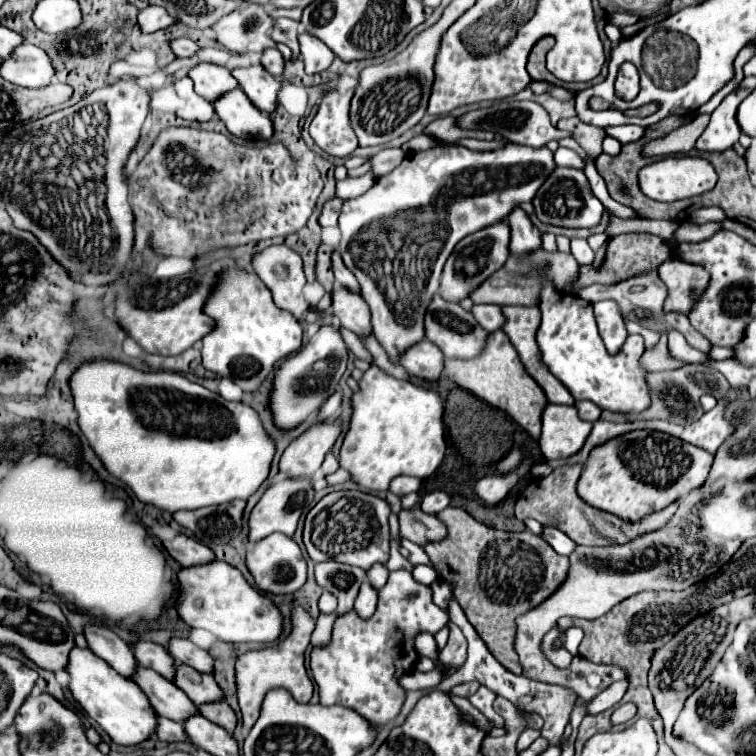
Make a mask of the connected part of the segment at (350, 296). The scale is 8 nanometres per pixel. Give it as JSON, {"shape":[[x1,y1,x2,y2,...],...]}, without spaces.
{"shape":[[337,288,331,294,331,308,333,308,333,316,351,332,355,332,357,336,365,336,371,332,371,320,369,320,369,306,365,304,365,300,347,288]]}

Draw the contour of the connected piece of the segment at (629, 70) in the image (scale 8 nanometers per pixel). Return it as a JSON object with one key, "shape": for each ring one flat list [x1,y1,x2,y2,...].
{"shape":[[625,62,619,68,617,80,615,80,615,92,621,100,633,100,639,94,639,72,633,64]]}

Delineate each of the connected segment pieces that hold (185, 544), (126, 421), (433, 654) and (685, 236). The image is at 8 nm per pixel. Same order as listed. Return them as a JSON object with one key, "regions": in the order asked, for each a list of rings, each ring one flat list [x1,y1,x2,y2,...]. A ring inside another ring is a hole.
{"regions":[[[177,534,171,542,163,542,163,548,165,548,165,550,169,552,169,556,173,556,183,568,207,564,207,562,213,560,213,552,211,552,205,544,193,540,193,538,189,538,189,536,185,536,185,534]],[[93,358,89,362,83,362,69,378,69,388,73,394,73,404,75,404,75,412,77,412,77,424,81,428,81,432,85,434,85,438,89,440,89,446,95,450,95,454,99,456,99,460,103,462,103,466,107,468,107,472,115,478,119,478,121,482,125,482,133,494,143,502,143,504,151,504,159,510,167,510,167,512,177,512,177,510,197,510,203,506,213,506,213,504,225,504,229,500,247,500,253,492,257,492,257,488,263,484,263,480,269,474,269,466,275,454,275,444,273,440,265,434,257,412,243,404,243,402,229,402,223,400,219,394,203,388,197,382,187,380,183,374,177,372,167,372,167,370,159,370,159,372,141,372,135,370,133,366,127,366,123,362,115,362,115,360,107,360,107,358]],[[419,632,415,636,415,650,417,654,433,658,435,664,441,665,439,659,439,653,437,652,437,644,435,644,435,638,429,634,429,632]],[[683,222,677,230,677,242,697,242,697,240,705,240,709,236,713,236,713,232,721,230,721,226,717,222,709,222,709,224,691,224,691,222]]]}

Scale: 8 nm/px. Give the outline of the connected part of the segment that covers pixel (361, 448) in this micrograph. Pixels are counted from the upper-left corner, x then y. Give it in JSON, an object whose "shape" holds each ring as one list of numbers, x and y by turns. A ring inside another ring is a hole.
{"shape":[[371,366,367,372,363,372,357,384,359,384,359,390,353,392,351,396,353,414,351,414,349,430,343,438,341,456,339,456,341,468,345,468,351,474,353,482,357,482,359,486,367,490,387,490,389,480,393,480,393,476,399,476,399,474,417,476,417,478,431,476,439,468,445,456,445,438,443,438,445,428,443,428,441,396,433,390,413,386,407,380,397,380,385,374,377,366]]}

